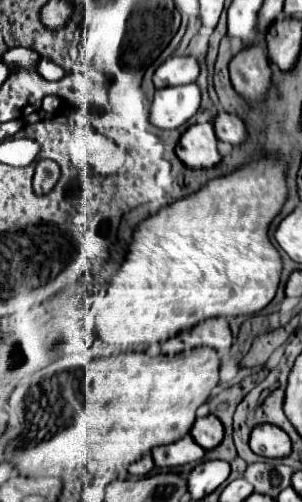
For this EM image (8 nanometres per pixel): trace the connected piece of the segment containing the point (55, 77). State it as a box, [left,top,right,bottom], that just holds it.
[35,57,65,81]

